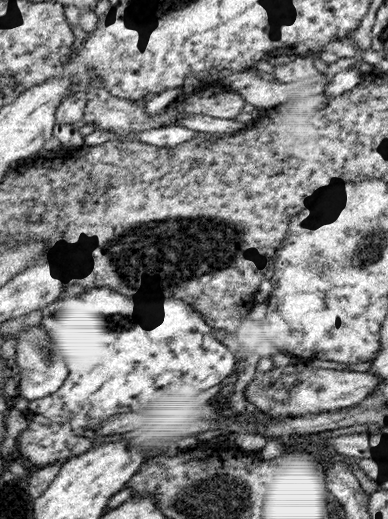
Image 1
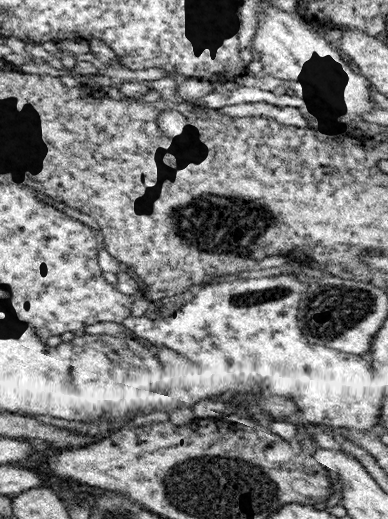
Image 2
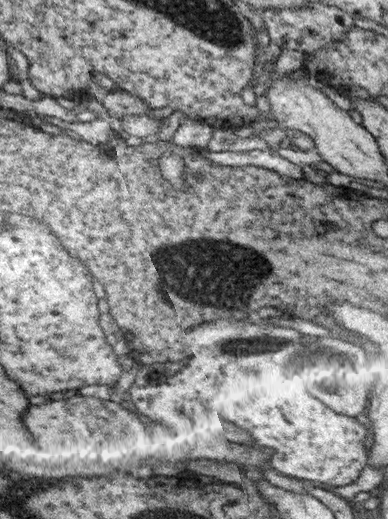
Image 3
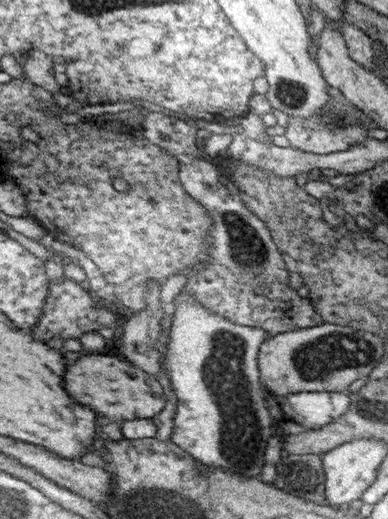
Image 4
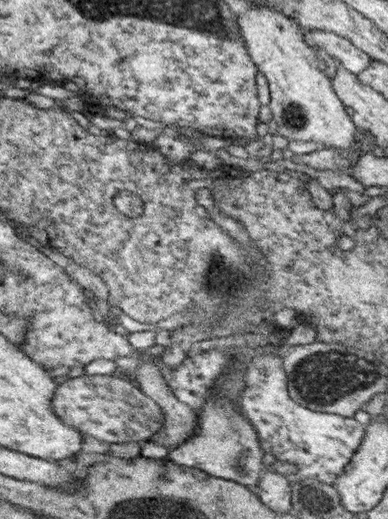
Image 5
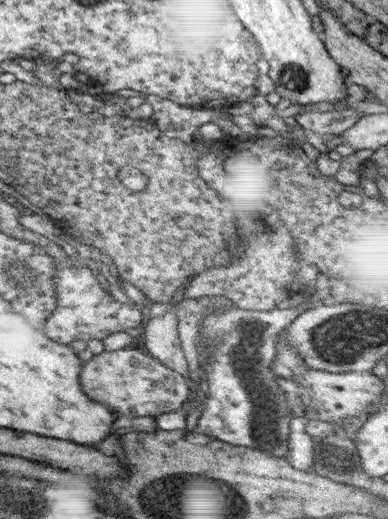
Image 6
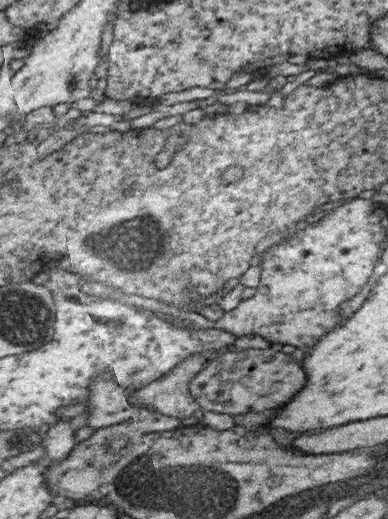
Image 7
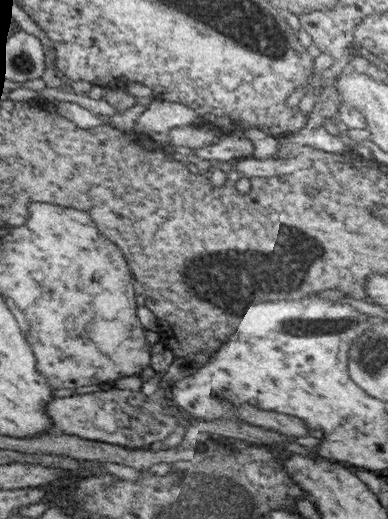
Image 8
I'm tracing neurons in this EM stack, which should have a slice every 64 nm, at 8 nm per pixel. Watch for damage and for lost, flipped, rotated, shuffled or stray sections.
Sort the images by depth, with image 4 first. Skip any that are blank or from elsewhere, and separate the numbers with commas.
4, 6, 5, 7, 2, 3, 8, 1

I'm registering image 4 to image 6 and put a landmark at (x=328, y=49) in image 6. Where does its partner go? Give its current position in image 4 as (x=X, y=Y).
(x=326, y=69)

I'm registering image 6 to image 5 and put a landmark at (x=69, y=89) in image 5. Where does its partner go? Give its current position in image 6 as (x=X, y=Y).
(x=66, y=69)

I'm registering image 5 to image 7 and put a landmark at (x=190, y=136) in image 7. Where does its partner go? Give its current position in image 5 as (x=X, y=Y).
(x=173, y=169)

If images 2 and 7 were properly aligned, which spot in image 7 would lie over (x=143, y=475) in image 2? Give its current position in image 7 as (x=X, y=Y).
(x=258, y=481)

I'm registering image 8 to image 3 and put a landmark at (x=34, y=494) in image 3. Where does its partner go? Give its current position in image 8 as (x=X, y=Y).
(x=56, y=486)

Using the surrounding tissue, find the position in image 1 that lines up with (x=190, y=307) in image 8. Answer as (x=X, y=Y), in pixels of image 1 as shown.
(x=222, y=278)

